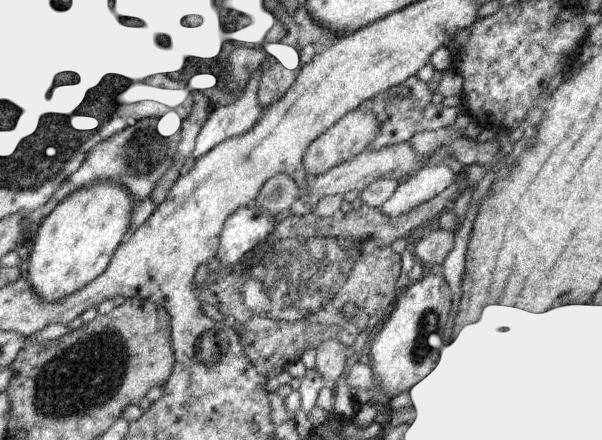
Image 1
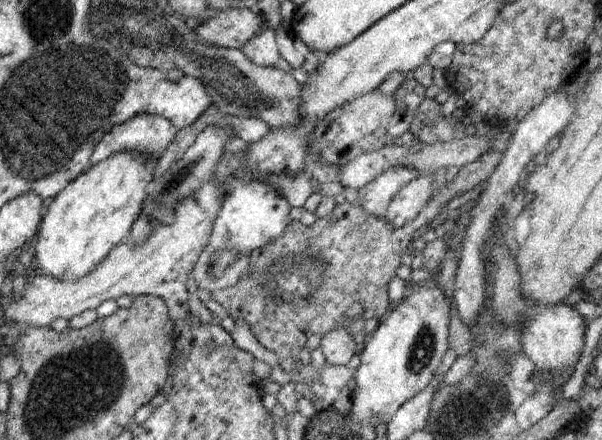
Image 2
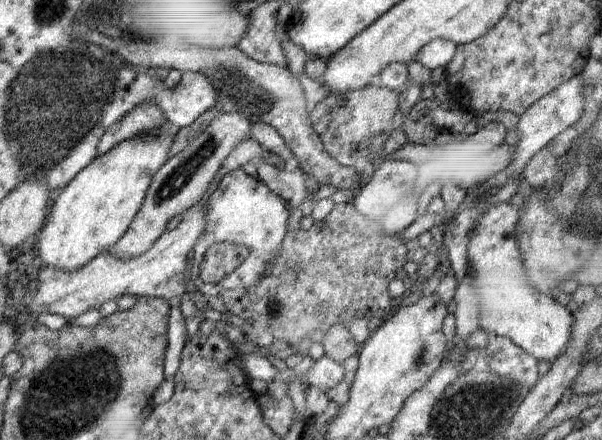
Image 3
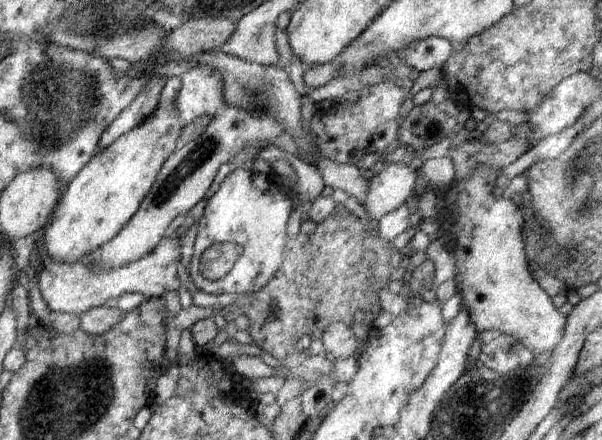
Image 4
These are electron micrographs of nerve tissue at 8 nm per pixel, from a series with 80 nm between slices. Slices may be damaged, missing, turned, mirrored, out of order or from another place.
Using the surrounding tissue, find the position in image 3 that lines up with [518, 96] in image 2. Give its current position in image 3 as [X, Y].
[518, 96]

